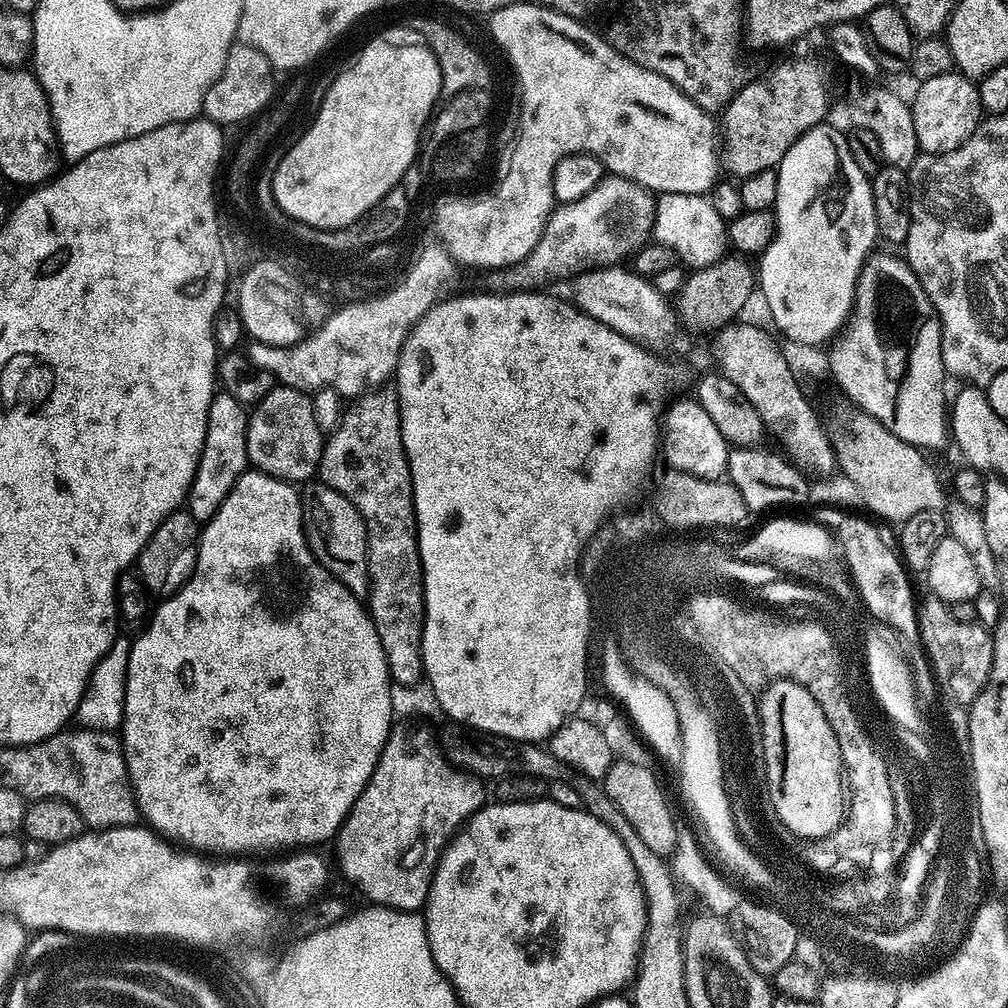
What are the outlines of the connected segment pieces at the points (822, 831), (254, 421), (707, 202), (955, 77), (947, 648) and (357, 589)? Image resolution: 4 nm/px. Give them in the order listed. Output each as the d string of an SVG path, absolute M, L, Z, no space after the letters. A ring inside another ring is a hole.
M772 680L759 693L761 742L770 799L778 818L793 837L820 840L846 820L846 780L842 775L838 738L803 684Z
M277 386L251 409L248 418L248 462L257 472L279 480L308 482L317 475L325 433L314 422L312 396L296 388Z
M665 192L655 201L654 205L655 215L650 227L651 239L655 243L674 250L677 261L681 265L695 270L697 268L704 268L706 265L712 264L715 260L721 259L720 240L722 244L722 237L726 232L726 222L718 214L718 210L714 210L712 201L707 195L695 196L694 194L670 194L669 192Z
M956 70L938 74L938 78L919 81L918 87L920 89L917 90L916 97L911 98L910 105L919 151L937 156L950 150L958 150L958 146L962 146L972 137L985 115L979 87Z
M935 598L921 603L918 608L920 642L928 658L931 675L944 687L944 692L957 705L971 706L990 678L994 646L993 633L983 624L957 622L948 605ZM973 680L973 682L968 681Z
M308 482L303 485L300 492L300 505L302 506L302 518L304 519L304 536L308 540L310 550L316 555L316 561L326 570L330 570L330 574L334 574L334 578L338 578L338 582L342 582L342 586L346 586L346 590L350 590L350 594L354 594L357 600L367 601L370 591L368 531L364 525L362 514L354 506L354 502L350 498L338 494L338 490L326 486L322 482Z

